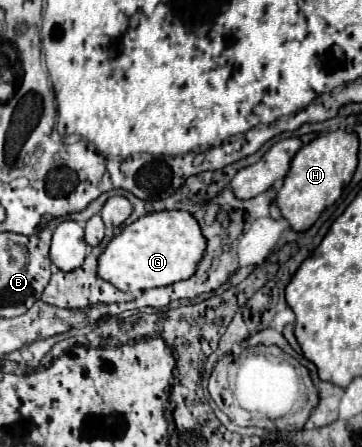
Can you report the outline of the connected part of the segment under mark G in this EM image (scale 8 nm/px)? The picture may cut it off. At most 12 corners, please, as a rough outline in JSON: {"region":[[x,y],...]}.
{"region":[[187,211],[147,213],[99,255],[121,291],[189,279],[205,237]]}

